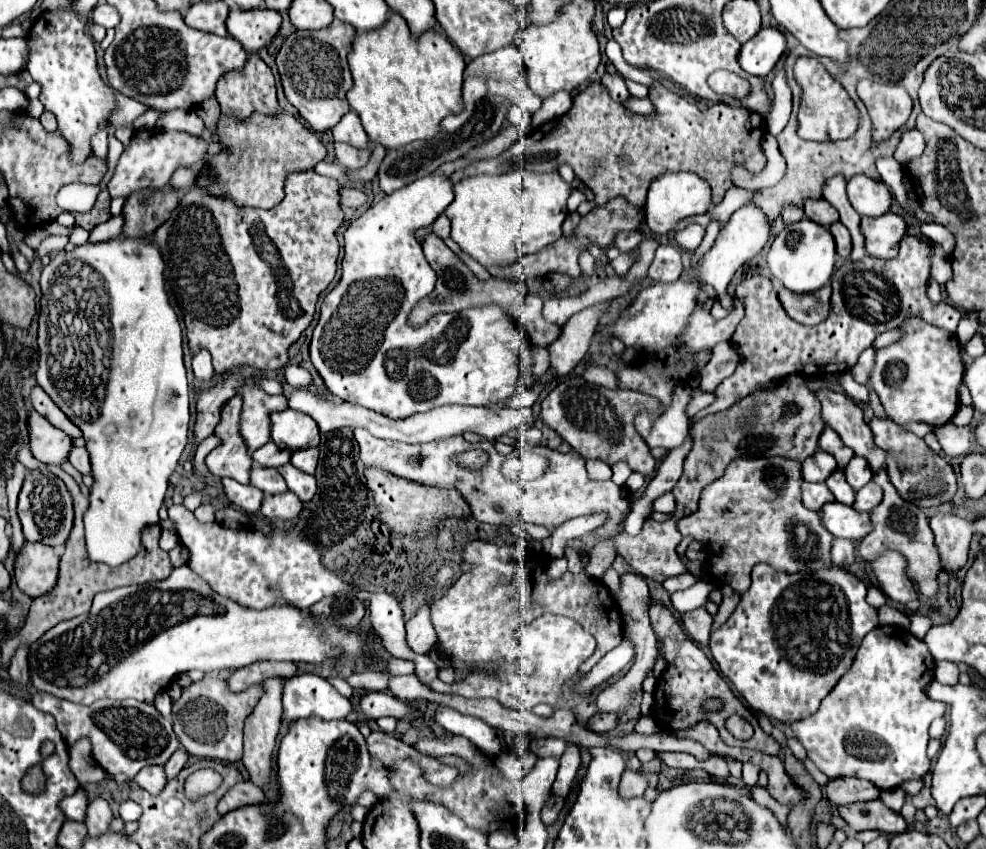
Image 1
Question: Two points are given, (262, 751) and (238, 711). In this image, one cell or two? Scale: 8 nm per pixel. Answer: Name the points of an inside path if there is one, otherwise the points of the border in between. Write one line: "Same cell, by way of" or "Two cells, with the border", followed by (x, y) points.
Two cells, with the border (241, 760), (243, 756), (243, 729), (245, 721), (254, 711), (262, 697), (263, 690), (260, 685)

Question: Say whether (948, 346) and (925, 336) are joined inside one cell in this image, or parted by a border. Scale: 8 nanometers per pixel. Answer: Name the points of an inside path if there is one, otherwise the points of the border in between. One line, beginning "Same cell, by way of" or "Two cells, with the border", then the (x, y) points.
Same cell, by way of (945, 343), (934, 334)

